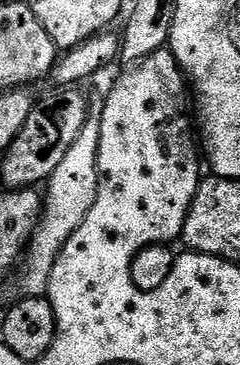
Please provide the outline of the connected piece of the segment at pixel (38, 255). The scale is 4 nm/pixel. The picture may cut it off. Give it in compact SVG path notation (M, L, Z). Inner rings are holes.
M102 70L94 74L91 87L87 95L89 101L89 117L83 122L83 130L79 130L79 138L75 138L75 146L67 150L63 162L59 162L55 174L51 174L47 181L47 189L43 196L43 211L38 220L33 235L27 245L27 255L23 260L23 267L16 273L17 296L45 296L49 290L51 270L57 256L63 250L67 238L79 230L87 210L95 202L95 194L99 186L100 174L97 172L97 151L99 150L99 130L101 129L101 115L105 109L105 100L113 88L114 73ZM25 268L25 269L24 269ZM22 271L22 272L21 272ZM21 272L21 273L20 273Z

